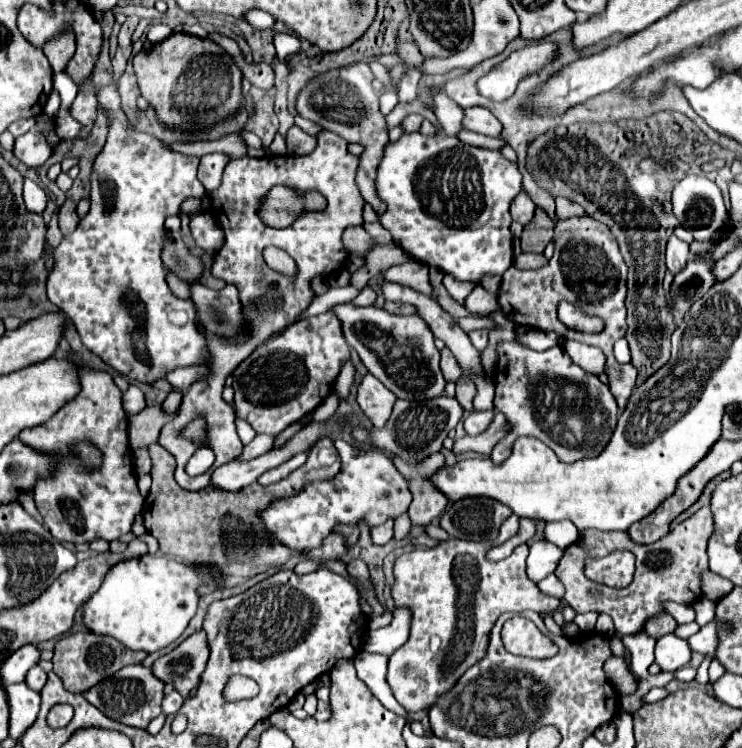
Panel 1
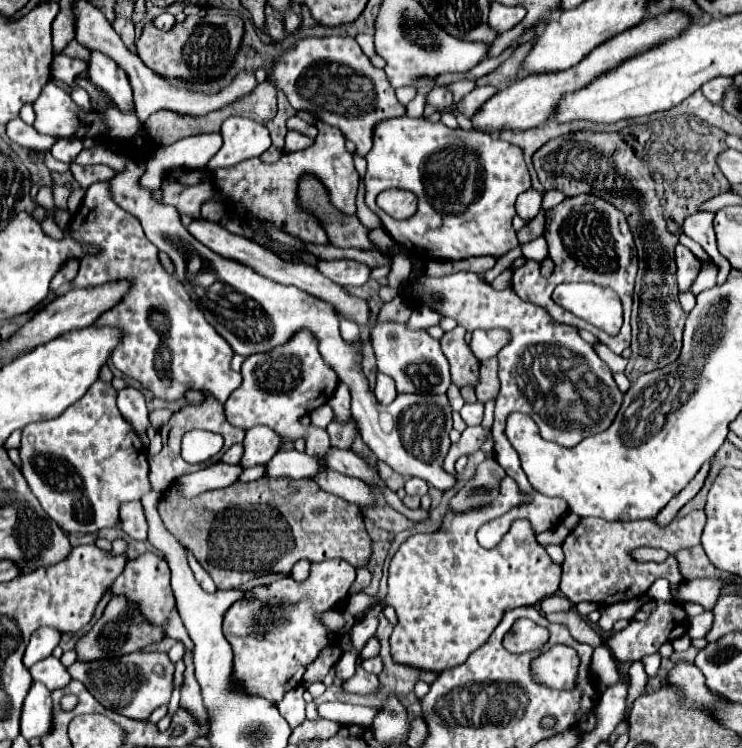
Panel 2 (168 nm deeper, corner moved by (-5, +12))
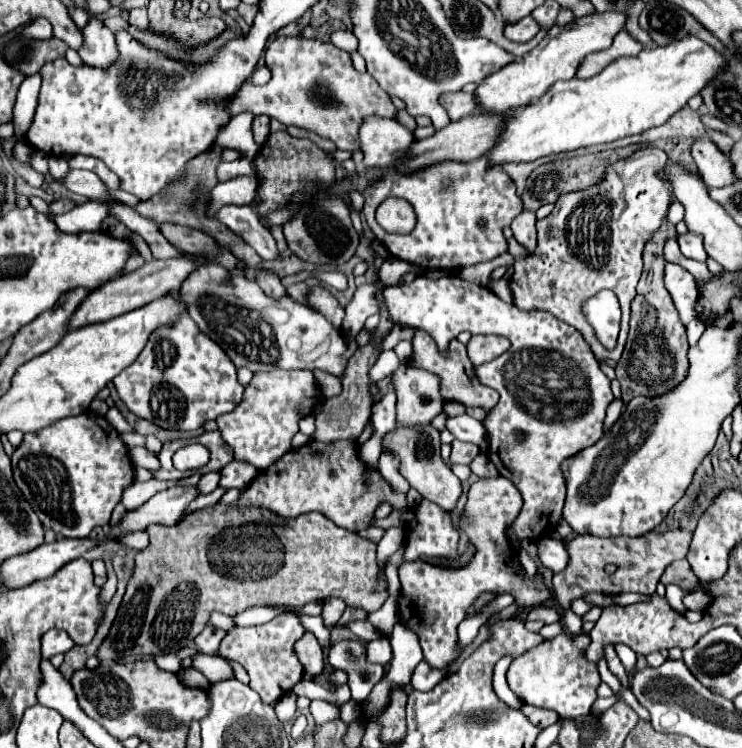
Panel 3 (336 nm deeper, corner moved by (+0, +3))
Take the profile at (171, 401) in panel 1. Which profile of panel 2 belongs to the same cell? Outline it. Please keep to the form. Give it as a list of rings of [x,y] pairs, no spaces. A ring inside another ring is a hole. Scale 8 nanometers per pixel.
[[[154,410],[154,412],[150,412],[150,422],[154,428],[160,428],[170,420],[170,416],[172,416],[170,410]]]

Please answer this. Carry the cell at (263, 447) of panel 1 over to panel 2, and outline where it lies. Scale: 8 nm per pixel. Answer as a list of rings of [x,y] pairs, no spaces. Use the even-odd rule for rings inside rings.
[[[234,444],[234,446],[230,446],[230,448],[224,452],[222,462],[236,464],[236,462],[240,462],[240,460],[242,460],[242,456],[244,456],[244,446],[242,446],[242,444]]]

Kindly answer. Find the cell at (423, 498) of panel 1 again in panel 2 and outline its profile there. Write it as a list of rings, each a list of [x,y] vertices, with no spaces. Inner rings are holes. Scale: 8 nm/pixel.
[[[470,426],[462,432],[462,438],[450,446],[450,452],[446,454],[444,458],[444,464],[442,464],[442,470],[448,472],[448,474],[456,474],[454,470],[454,462],[460,458],[460,456],[466,456],[466,454],[472,454],[476,450],[480,450],[480,446],[486,442],[490,430],[486,430],[484,426]]]

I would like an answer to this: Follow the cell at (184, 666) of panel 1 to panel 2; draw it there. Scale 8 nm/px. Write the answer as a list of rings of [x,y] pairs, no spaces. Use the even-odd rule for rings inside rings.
[[[186,650],[184,654],[184,664],[186,664],[186,672],[184,672],[184,686],[180,692],[180,706],[184,706],[186,710],[192,710],[194,716],[198,716],[200,720],[204,720],[206,708],[204,708],[204,700],[200,694],[200,684],[194,678],[194,664],[192,664],[192,650]]]

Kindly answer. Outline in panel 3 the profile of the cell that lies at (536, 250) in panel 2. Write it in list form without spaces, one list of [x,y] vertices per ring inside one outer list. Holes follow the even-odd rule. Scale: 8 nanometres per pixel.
[[[503,253],[491,261],[485,261],[485,263],[477,263],[477,265],[471,265],[471,267],[465,267],[461,269],[459,275],[463,275],[467,281],[473,281],[473,283],[479,283],[479,285],[487,285],[489,279],[491,279],[491,271],[499,265],[511,265],[513,263],[513,257],[509,253]]]

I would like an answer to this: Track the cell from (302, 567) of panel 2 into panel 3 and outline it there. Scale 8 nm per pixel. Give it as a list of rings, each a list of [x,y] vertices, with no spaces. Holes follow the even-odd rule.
[[[307,631],[297,643],[295,643],[295,655],[301,661],[305,673],[311,673],[313,677],[317,677],[323,671],[325,659],[323,659],[323,649],[319,645],[319,641],[315,639],[315,635],[311,631]]]

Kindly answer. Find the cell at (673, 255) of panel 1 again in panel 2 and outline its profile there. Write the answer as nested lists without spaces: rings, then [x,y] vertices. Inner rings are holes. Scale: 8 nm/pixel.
[[[682,244],[676,246],[674,258],[676,258],[676,266],[678,266],[678,268],[676,268],[678,286],[680,286],[682,290],[688,290],[690,284],[692,284],[692,280],[696,278],[696,272],[698,272],[698,268],[700,268],[700,262],[698,262],[698,258],[696,258],[686,246],[682,246]]]

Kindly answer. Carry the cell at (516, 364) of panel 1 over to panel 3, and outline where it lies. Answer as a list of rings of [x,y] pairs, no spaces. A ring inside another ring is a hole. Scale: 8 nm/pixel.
[[[419,275],[411,283],[385,287],[383,297],[389,315],[397,325],[425,329],[435,339],[442,354],[447,352],[449,341],[457,337],[461,331],[503,335],[511,341],[511,347],[503,355],[499,355],[497,359],[485,365],[475,367],[477,379],[483,385],[495,389],[501,397],[495,409],[483,421],[489,433],[489,459],[493,461],[497,471],[503,477],[507,477],[511,483],[515,483],[515,487],[523,495],[525,501],[523,509],[513,521],[513,529],[519,541],[523,539],[537,541],[539,537],[543,537],[543,533],[553,533],[561,519],[561,509],[565,503],[565,477],[561,473],[561,463],[603,437],[605,411],[613,401],[613,393],[609,385],[611,381],[603,375],[583,335],[571,325],[555,319],[547,311],[523,311],[513,303],[501,301],[487,287],[463,281],[457,275],[449,275],[441,279]]]

